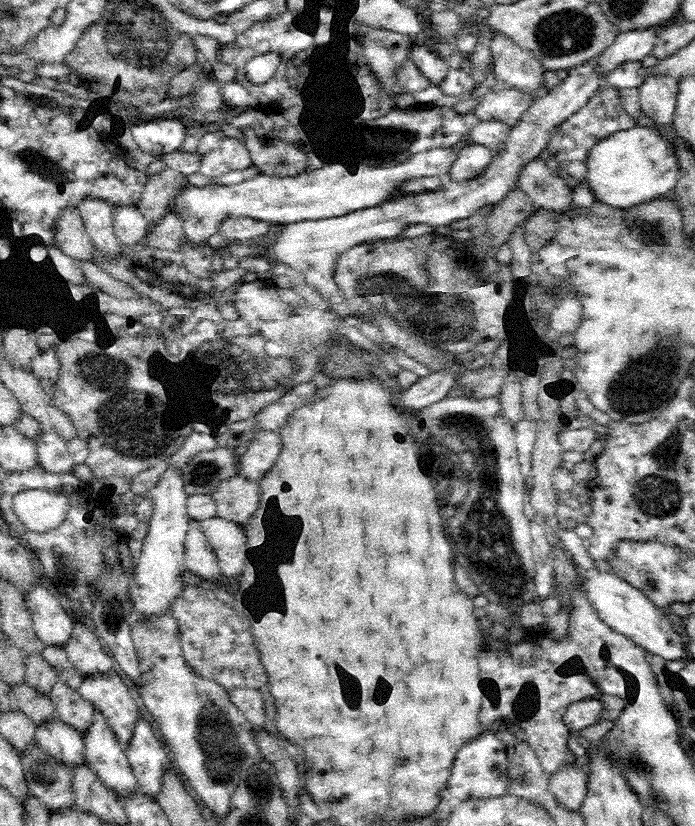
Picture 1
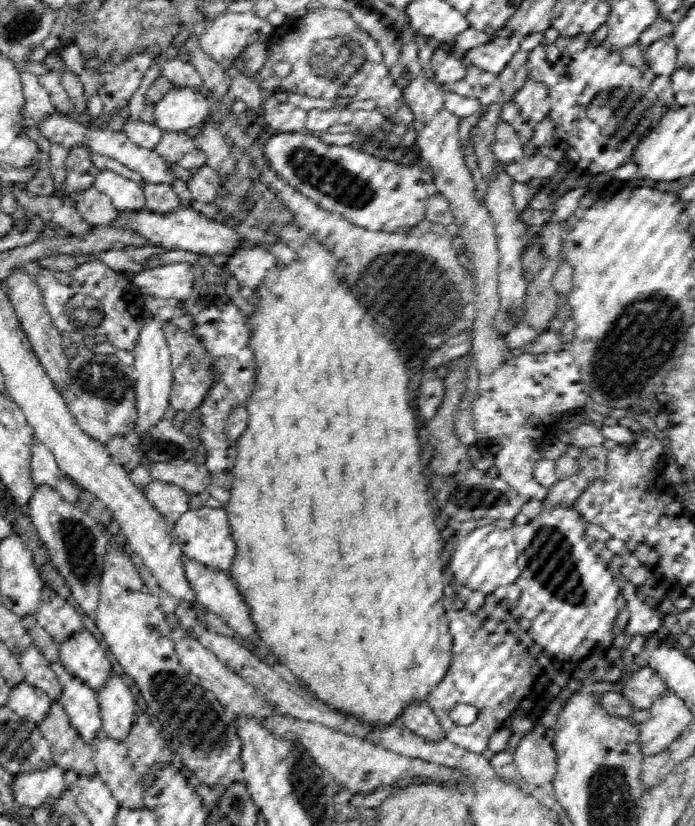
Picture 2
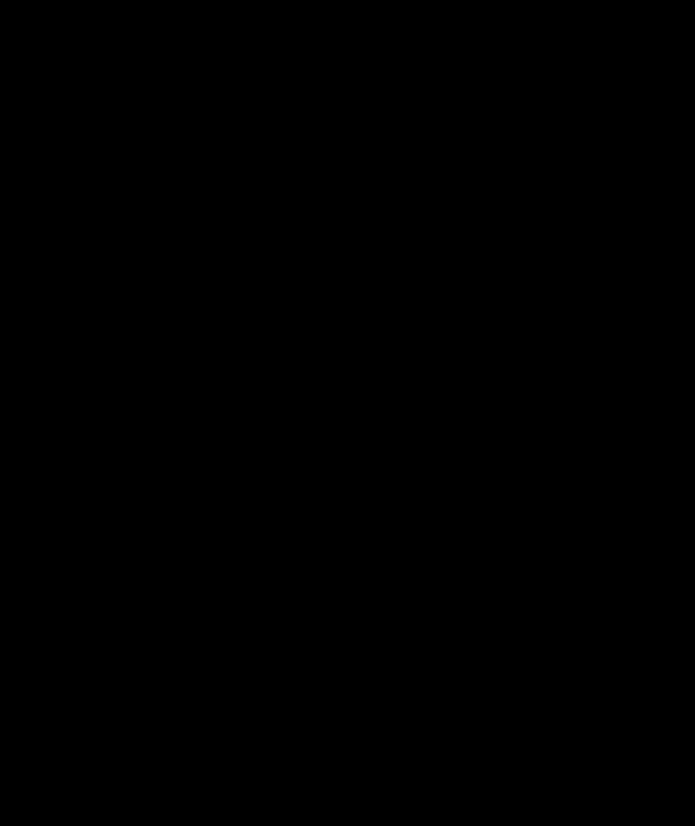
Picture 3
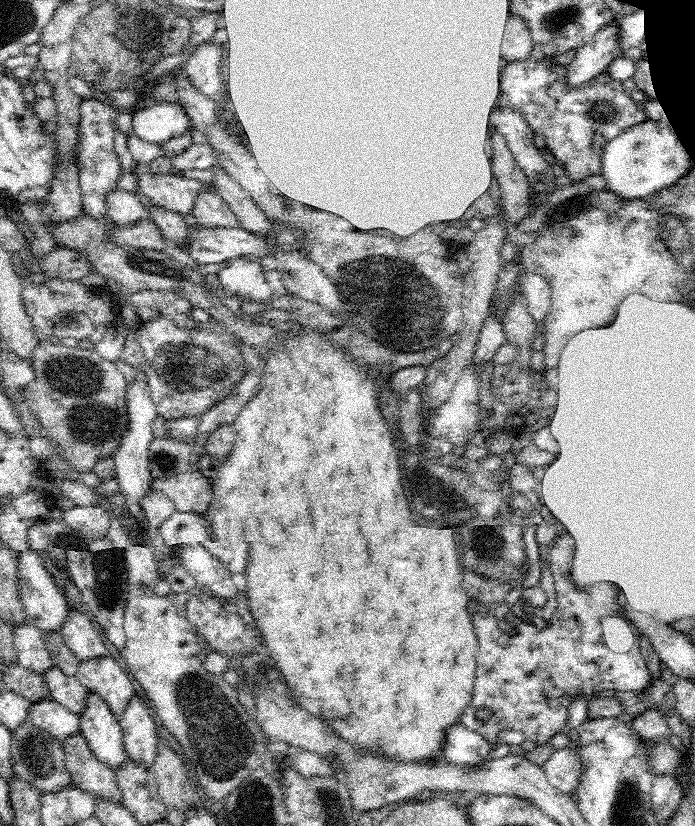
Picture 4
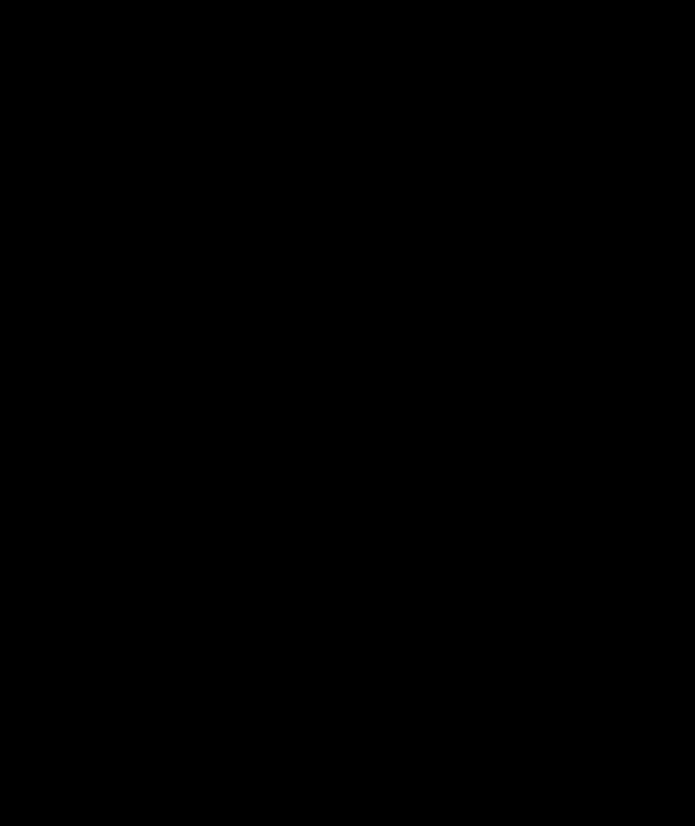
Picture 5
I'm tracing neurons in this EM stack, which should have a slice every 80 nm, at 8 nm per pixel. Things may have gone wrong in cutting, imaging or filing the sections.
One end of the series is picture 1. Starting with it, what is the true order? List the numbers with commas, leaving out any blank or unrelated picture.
1, 4, 2

